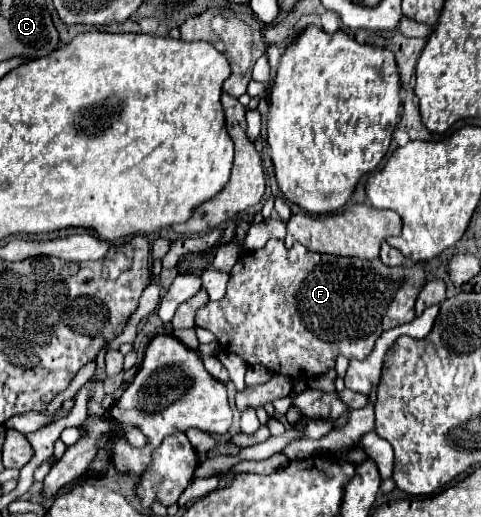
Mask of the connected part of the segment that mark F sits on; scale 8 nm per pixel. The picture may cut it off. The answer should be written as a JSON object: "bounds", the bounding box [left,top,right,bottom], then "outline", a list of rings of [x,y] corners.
{"bounds":[196,239,426,379],"outline":[[[270,239],[266,243],[266,247],[240,255],[238,263],[230,271],[230,281],[228,281],[226,295],[220,301],[208,301],[204,307],[200,307],[196,311],[196,327],[204,327],[204,329],[212,331],[218,337],[218,343],[224,351],[242,357],[248,365],[264,365],[272,373],[288,375],[292,379],[296,379],[296,377],[316,377],[316,375],[324,375],[326,371],[334,369],[338,355],[344,355],[348,359],[368,357],[382,331],[412,321],[414,319],[414,303],[416,303],[418,293],[424,287],[424,283],[426,283],[426,275],[424,275],[424,265],[422,263],[406,265],[406,267],[402,267],[402,265],[400,267],[388,267],[388,265],[380,263],[380,259],[356,259],[356,257],[336,257],[336,255],[326,255],[326,253],[314,253],[314,251],[306,249],[304,245],[300,245],[300,243],[294,243],[290,249],[286,249],[284,241]]]}

